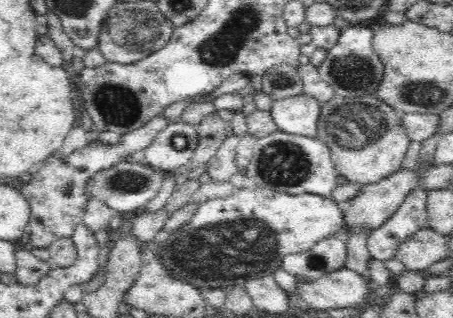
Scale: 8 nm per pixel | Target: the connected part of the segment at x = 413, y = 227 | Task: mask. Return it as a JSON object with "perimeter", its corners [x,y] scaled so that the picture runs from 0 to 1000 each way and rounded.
{"perimeter":[[[940,591],[912,594],[874,670],[848,708],[819,730],[810,774],[821,811],[845,824],[870,811],[874,786],[901,745],[945,714],[945,613]]]}

